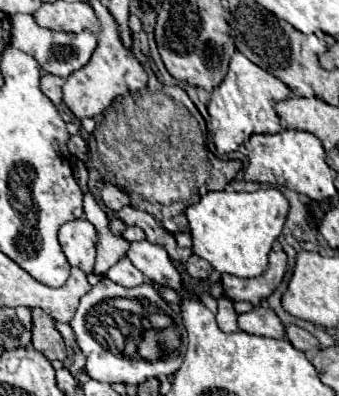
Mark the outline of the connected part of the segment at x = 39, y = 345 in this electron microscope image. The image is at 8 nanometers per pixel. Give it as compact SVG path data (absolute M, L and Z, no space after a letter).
M32 309L32 345L50 361L66 359L64 339L56 329L54 319L50 319L50 315L46 315L42 309Z

